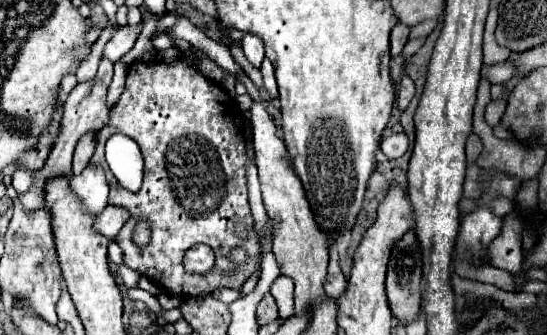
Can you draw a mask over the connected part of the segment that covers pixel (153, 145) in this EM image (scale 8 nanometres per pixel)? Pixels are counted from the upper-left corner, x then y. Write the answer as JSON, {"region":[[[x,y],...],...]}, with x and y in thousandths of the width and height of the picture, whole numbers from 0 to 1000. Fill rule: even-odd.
{"region":[[[336,170],[314,188],[241,188],[234,200],[230,266],[201,331],[201,367],[179,391],[179,433],[165,487],[190,499],[201,540],[201,606],[238,630],[238,654],[212,707],[227,749],[230,797],[267,821],[303,875],[329,893],[366,887],[399,857],[439,863],[468,809],[475,725],[453,612],[446,343],[428,290],[410,260],[377,236],[355,188],[340,188]],[[208,397],[234,403],[260,451],[263,546],[252,576],[230,570],[194,493],[190,433]],[[256,654],[267,654],[278,678],[278,713],[267,743],[249,737],[241,719],[245,672]],[[433,660],[452,672],[448,710],[430,696]],[[358,725],[384,731],[395,761],[391,803],[373,821],[344,815],[333,785],[336,755]],[[431,737],[453,755],[446,791],[420,779],[420,749]],[[413,809],[424,815],[410,821]]]}

